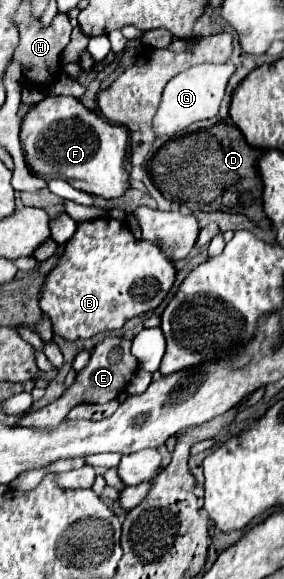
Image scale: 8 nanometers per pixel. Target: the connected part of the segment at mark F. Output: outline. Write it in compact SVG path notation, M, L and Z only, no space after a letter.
M63 95L45 97L41 103L33 105L33 109L23 117L23 125L21 125L21 143L23 143L25 161L35 175L45 179L65 179L75 189L103 199L121 197L129 189L129 173L123 167L127 157L127 141L129 135L125 127L101 119L97 113L89 111L83 103L79 103L79 99L63 97Z

